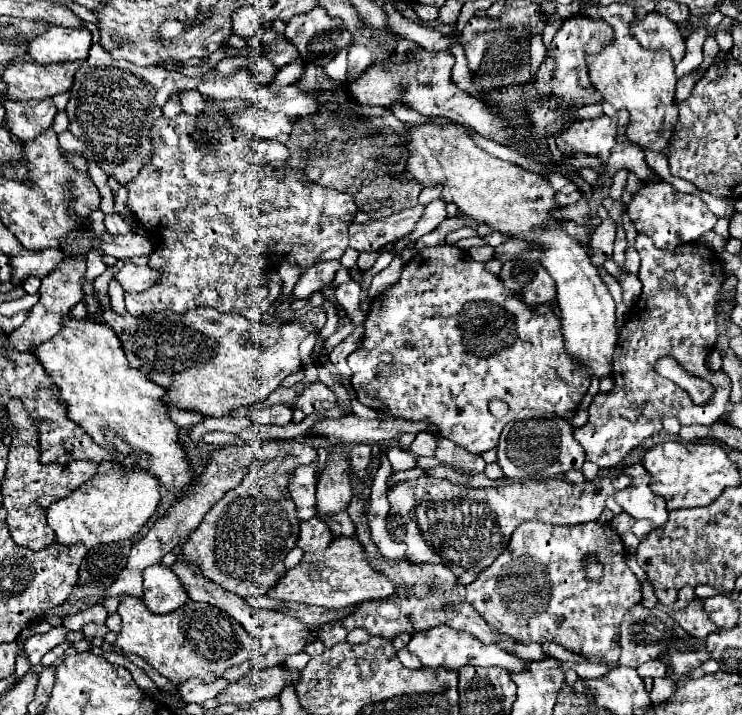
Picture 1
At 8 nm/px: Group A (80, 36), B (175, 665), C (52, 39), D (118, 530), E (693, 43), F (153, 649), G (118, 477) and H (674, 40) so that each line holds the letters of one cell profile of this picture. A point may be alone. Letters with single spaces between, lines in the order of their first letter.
A C
B F
D G
E
H

